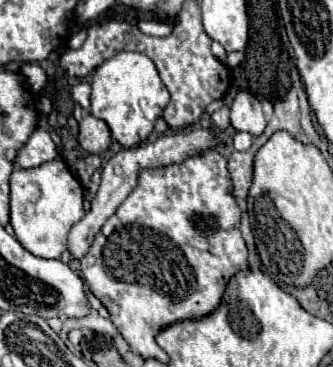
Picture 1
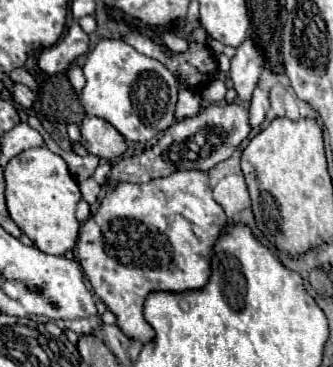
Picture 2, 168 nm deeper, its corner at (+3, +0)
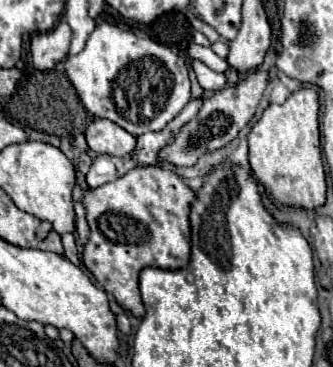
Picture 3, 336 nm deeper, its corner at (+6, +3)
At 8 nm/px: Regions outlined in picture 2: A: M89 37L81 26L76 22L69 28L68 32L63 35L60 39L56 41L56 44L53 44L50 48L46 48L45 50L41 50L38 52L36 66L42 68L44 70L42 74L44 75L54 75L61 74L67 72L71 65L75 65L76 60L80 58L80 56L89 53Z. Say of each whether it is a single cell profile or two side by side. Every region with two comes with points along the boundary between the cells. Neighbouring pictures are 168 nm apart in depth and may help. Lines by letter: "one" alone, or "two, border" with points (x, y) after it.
A: one

